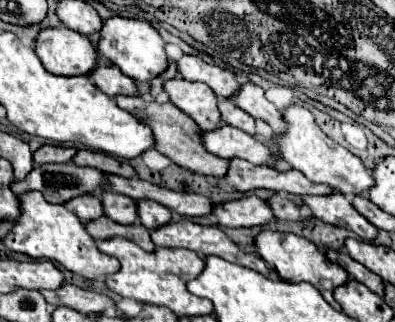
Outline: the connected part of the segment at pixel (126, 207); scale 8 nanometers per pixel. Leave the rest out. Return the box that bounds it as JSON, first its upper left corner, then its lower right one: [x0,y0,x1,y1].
[102,190,138,224]

